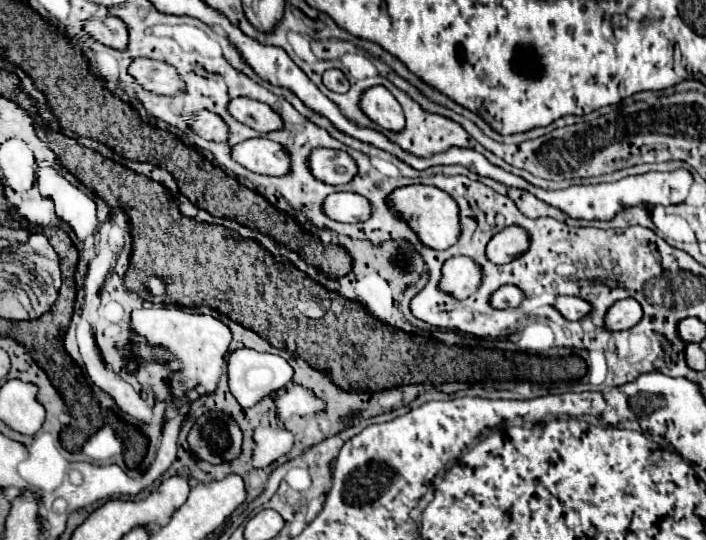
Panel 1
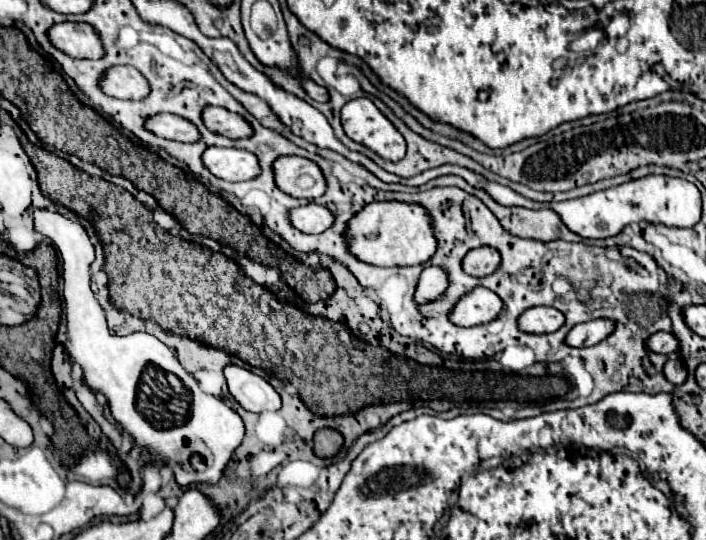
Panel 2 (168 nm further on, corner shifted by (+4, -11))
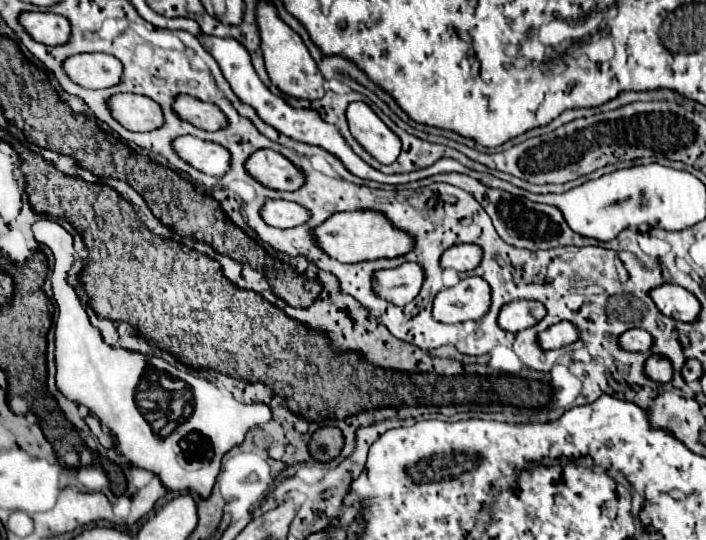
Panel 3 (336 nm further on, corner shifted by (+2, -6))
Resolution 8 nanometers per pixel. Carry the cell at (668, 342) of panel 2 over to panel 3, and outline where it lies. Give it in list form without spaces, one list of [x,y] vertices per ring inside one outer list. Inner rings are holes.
[[[628,330],[620,336],[620,346],[630,350],[630,352],[648,352],[650,346],[654,344],[654,336],[646,330]]]

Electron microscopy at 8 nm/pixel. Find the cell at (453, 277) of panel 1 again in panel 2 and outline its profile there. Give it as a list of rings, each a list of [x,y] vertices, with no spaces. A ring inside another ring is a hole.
[[[424,267],[418,285],[414,291],[416,303],[430,303],[432,299],[438,299],[444,293],[444,287],[448,287],[448,279],[440,267]]]

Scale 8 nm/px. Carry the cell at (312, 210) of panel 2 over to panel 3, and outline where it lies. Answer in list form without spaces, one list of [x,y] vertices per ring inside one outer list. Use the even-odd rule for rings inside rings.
[[[268,200],[262,208],[262,218],[276,228],[294,228],[308,222],[310,212],[298,204],[288,200]]]

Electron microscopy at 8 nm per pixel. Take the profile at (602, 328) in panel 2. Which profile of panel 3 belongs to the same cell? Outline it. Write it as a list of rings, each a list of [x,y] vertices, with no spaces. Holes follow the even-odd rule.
[[[558,322],[538,334],[538,342],[544,350],[554,350],[554,348],[564,348],[570,346],[578,340],[578,328],[572,322]]]

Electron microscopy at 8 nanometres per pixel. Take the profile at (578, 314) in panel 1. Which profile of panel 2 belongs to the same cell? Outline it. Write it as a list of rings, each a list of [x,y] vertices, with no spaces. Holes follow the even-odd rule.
[[[530,307],[518,317],[518,329],[524,333],[552,333],[564,325],[564,315],[552,307]]]

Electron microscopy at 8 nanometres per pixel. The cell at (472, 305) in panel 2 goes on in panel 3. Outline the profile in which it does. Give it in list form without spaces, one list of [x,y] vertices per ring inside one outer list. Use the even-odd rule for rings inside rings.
[[[470,276],[452,288],[444,288],[434,298],[434,318],[444,324],[478,320],[490,310],[490,284],[484,278]]]

